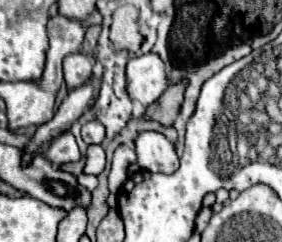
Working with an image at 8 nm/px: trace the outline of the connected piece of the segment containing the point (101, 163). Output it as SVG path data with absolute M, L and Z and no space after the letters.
M89 146L85 156L87 156L87 164L85 164L83 174L99 176L103 172L103 168L105 168L105 150L101 146Z

